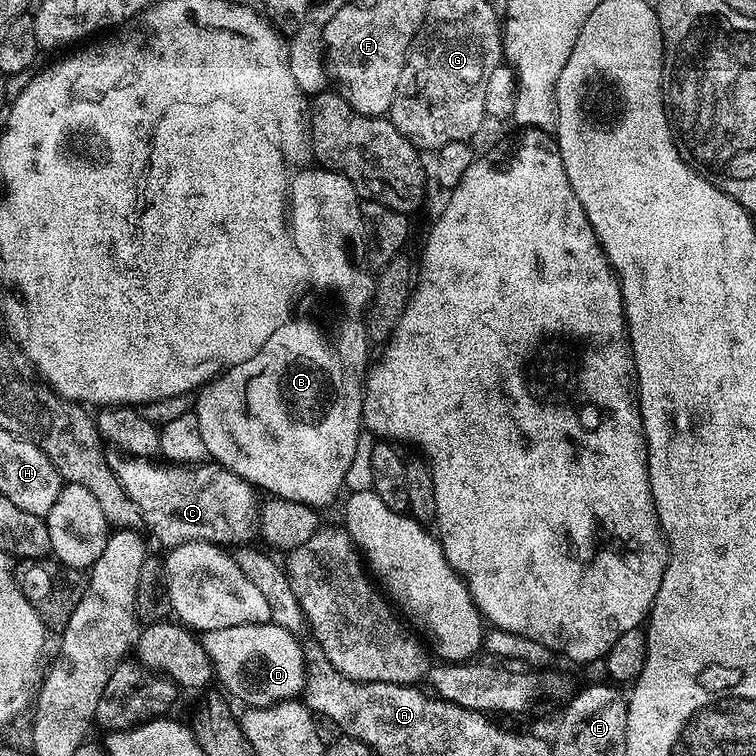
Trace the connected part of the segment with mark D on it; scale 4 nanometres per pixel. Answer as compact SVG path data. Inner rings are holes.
M271 622L226 626L226 630L210 630L203 633L204 649L212 663L219 687L229 697L245 700L253 708L268 708L283 700L297 699L304 691L304 659L302 648L282 626Z

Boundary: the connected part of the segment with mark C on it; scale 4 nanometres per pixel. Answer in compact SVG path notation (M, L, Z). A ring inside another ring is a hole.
M127 454L117 457L111 461L114 474L140 511L143 525L148 526L164 550L195 540L207 540L221 546L235 545L247 541L244 539L251 532L253 535L258 524L257 493L251 484L229 468L222 468L215 462L163 468L150 458Z

